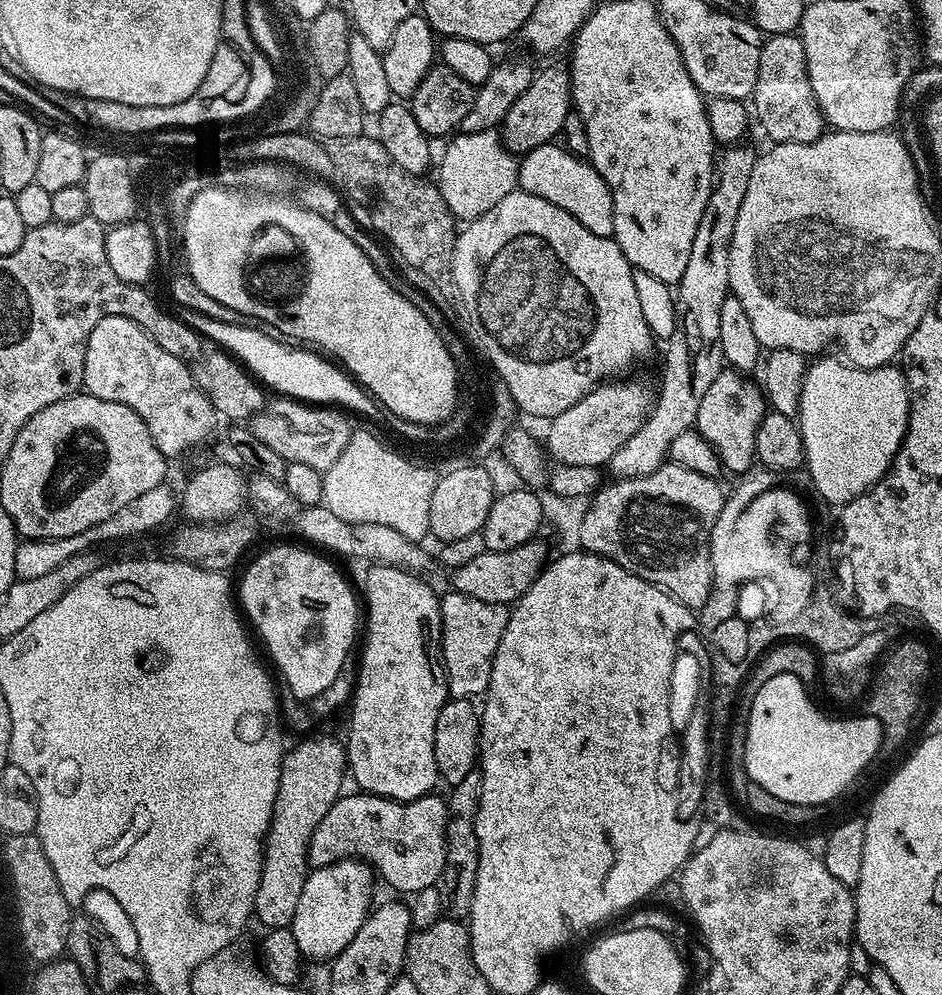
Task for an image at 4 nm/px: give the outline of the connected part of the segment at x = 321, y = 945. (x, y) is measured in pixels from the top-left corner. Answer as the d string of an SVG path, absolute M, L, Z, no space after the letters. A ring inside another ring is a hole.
M360 858L339 860L337 864L309 871L290 925L301 957L328 962L350 946L350 938L358 934L374 904L372 876L373 869Z

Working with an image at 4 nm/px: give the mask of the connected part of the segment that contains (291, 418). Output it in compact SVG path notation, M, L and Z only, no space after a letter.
M276 398L276 401L269 403L261 412L256 413L250 421L250 427L258 438L258 442L266 442L270 450L287 460L288 463L302 462L305 466L314 466L314 470L325 473L334 462L338 462L338 454L346 448L346 442L352 436L353 425L348 425L347 415L343 411L332 406L313 406L310 403L301 403L296 399Z

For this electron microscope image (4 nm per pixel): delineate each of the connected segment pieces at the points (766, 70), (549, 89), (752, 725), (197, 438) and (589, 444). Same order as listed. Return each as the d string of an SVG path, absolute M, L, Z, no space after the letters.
M796 34L769 35L762 46L762 58L758 58L758 82L750 97L754 120L777 144L814 142L826 131L826 121L814 98L814 90L808 77L808 63L804 43Z
M548 64L533 75L530 86L526 86L526 94L510 106L510 114L506 114L502 125L504 147L513 154L523 154L534 150L534 146L551 144L562 133L563 122L572 108L570 89L572 78L567 67L560 64Z
M778 674L778 678L770 678L770 682L766 682L758 690L758 694L748 704L748 715L746 723L748 723L748 733L744 736L744 768L748 771L747 779L758 786L764 787L766 791L774 795L775 798L784 799L790 803L802 803L813 806L820 806L820 804L828 804L835 796L840 796L856 779L860 776L860 771L872 764L876 759L876 751L879 749L879 744L882 742L882 726L878 719L867 715L860 714L853 720L831 720L828 716L823 716L818 709L812 705L812 700L808 697L809 689L797 678L794 674Z
M103 316L90 330L90 338L86 342L86 362L84 363L84 387L83 391L94 398L106 398L106 402L118 402L122 406L130 406L142 422L146 422L146 430L150 430L150 438L154 438L154 446L166 458L180 456L199 444L204 444L212 436L216 428L218 413L212 408L212 403L202 394L202 390L196 385L196 379L192 377L192 369L179 356L166 354L154 338L142 330L130 318L125 316Z
M612 378L585 394L570 410L562 410L562 414L551 417L546 439L546 452L553 456L556 464L566 466L594 466L600 468L607 465L614 453L620 449L626 438L634 434L646 422L648 412L654 403L654 388L643 384L640 380L624 380L628 378Z

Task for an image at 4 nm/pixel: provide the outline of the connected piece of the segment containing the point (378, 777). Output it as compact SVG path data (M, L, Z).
M378 564L367 569L368 577L364 580L364 596L362 592L362 600L368 603L368 633L363 633L362 636L362 644L364 640L364 653L361 656L358 656L358 675L356 677L356 691L352 693L352 698L350 701L350 713L352 712L352 721L348 724L348 740L346 739L346 755L348 757L348 766L347 771L350 773L351 779L352 776L356 779L357 789L363 790L365 793L374 795L374 796L385 796L388 800L416 800L420 796L427 796L429 793L433 791L432 788L435 784L438 784L438 773L436 770L436 763L434 762L434 726L438 722L438 714L442 710L442 706L448 703L450 697L448 694L448 683L446 682L446 678L444 677L444 666L443 663L436 662L436 665L432 665L432 656L434 660L434 650L439 649L440 647L440 596L438 592L435 592L434 589L431 588L430 585L427 584L423 579L425 578L423 575L407 572L405 568L401 568L395 564Z

